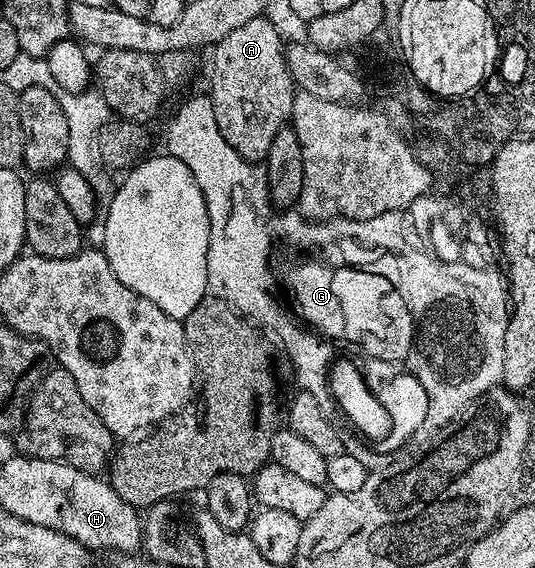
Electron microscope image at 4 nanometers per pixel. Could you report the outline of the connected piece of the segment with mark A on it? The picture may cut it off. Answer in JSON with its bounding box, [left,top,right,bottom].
[211,16,297,163]

